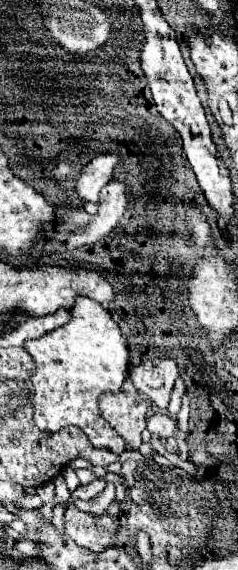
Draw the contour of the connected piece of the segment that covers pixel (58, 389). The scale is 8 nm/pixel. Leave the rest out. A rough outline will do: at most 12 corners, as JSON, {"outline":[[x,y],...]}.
{"outline":[[101,303],[25,343],[35,361],[33,421],[75,425],[93,447],[125,443],[99,415],[129,349]]}

